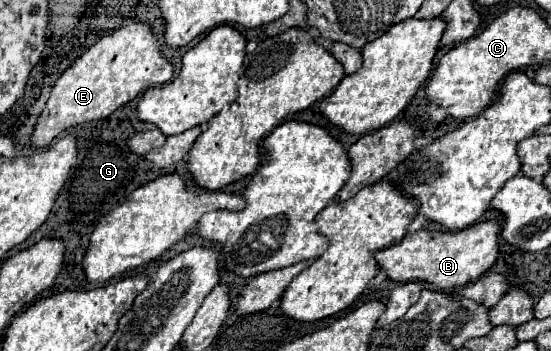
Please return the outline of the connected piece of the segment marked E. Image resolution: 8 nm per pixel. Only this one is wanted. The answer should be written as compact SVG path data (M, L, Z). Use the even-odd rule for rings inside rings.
M132 22L102 36L90 46L54 84L44 112L32 134L34 146L48 146L62 130L72 126L102 120L118 110L122 104L134 100L140 92L166 84L174 76L174 66L162 56L160 44L152 26L146 22Z

